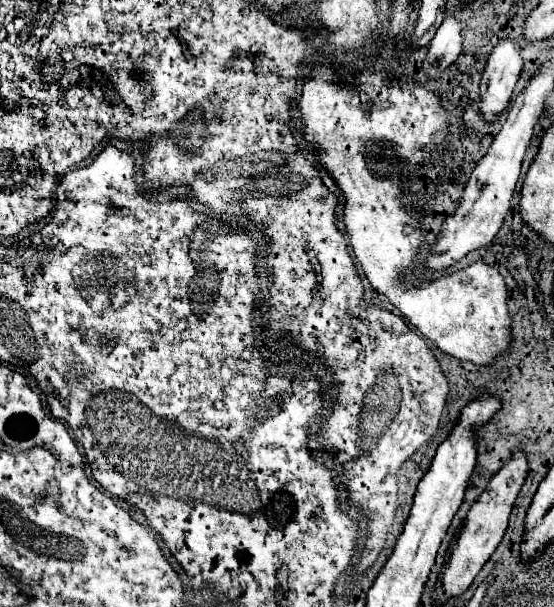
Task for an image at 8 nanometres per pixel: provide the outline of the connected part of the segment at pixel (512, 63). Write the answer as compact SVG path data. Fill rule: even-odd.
M503 38L493 48L481 78L481 112L487 122L495 120L511 100L513 88L523 70L521 48L515 40Z

